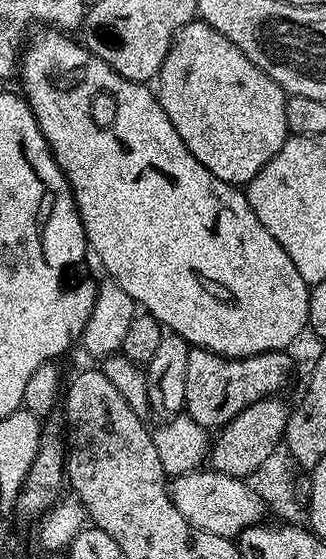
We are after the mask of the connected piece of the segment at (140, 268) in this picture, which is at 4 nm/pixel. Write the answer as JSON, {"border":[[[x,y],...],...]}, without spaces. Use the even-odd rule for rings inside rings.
{"border":[[[44,28],[36,39],[33,37],[27,43],[22,57],[18,62],[18,79],[24,85],[23,97],[28,107],[34,112],[34,120],[38,120],[38,128],[42,128],[42,136],[51,148],[52,155],[60,171],[66,176],[68,185],[72,187],[72,195],[82,220],[84,234],[88,237],[91,253],[96,253],[98,261],[104,265],[109,279],[117,282],[124,289],[126,296],[130,296],[142,308],[143,313],[154,316],[165,331],[177,334],[182,340],[188,342],[192,348],[212,350],[224,358],[249,358],[262,352],[271,350],[289,349],[288,345],[299,336],[308,326],[308,295],[310,283],[302,280],[302,272],[294,268],[294,260],[286,256],[286,248],[270,236],[270,232],[254,216],[248,203],[248,195],[239,185],[218,180],[214,172],[210,172],[182,144],[182,136],[174,132],[174,124],[170,124],[170,116],[162,112],[162,104],[157,100],[153,87],[143,82],[131,82],[126,76],[118,76],[110,64],[106,64],[97,56],[88,51],[88,47],[76,42],[75,37],[61,32],[55,28]]]}

